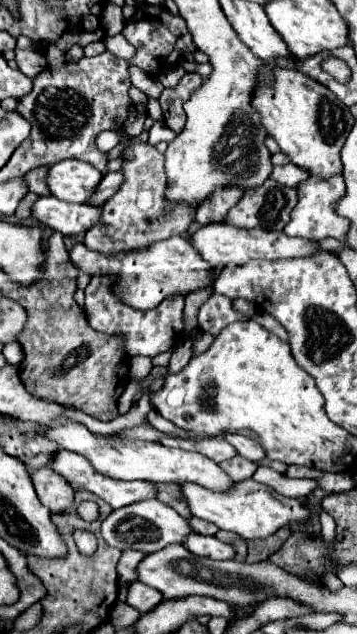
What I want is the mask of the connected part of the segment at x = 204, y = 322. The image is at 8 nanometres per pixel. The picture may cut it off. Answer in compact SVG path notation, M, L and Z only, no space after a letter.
M213 293L203 303L197 316L199 329L211 333L213 337L219 335L221 329L225 329L227 323L235 323L235 321L241 321L241 319L247 319L247 315L235 311L233 301L219 295L219 293Z

